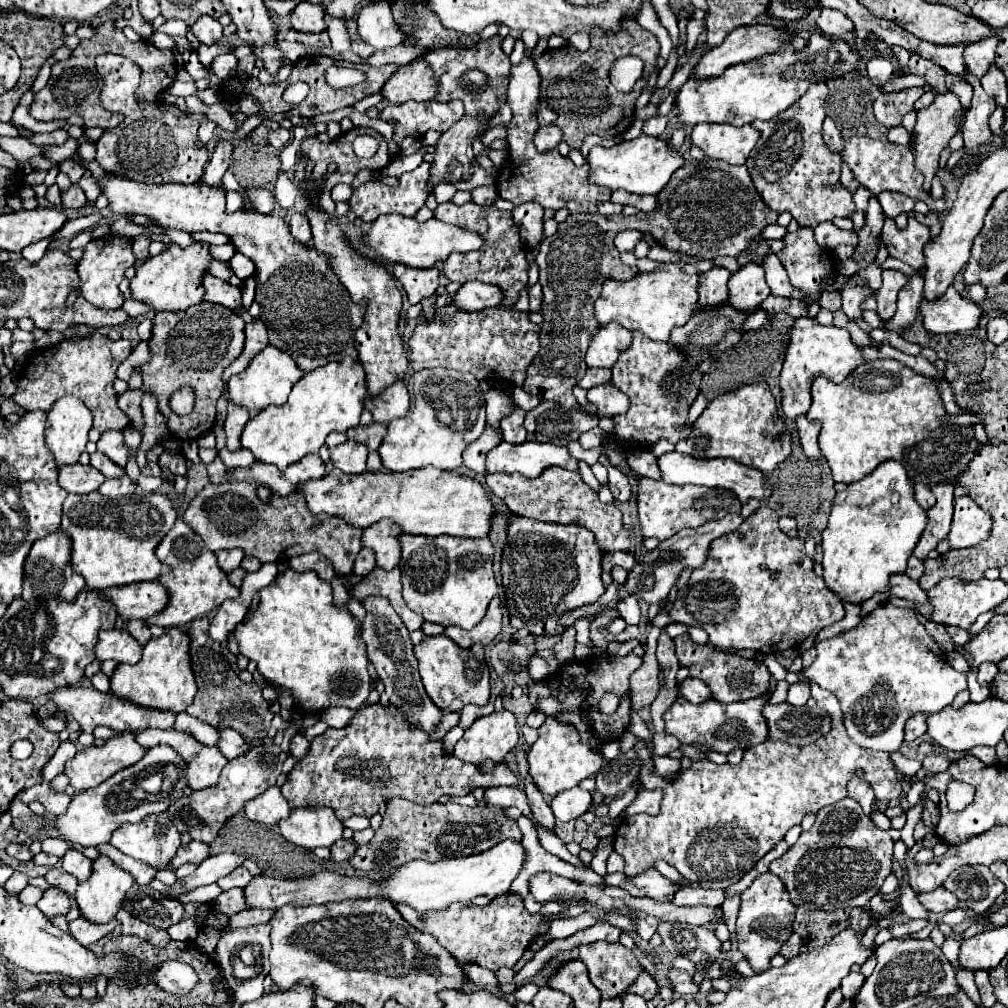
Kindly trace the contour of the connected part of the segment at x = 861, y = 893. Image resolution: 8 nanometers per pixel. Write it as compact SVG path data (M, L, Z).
M846 797L820 809L812 829L804 831L786 857L770 865L770 871L782 879L790 901L798 907L816 905L832 911L838 905L866 907L890 875L892 845L890 835L878 829L854 799Z

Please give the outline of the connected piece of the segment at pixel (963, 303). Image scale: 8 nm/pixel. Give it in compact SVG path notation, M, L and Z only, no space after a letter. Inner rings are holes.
M954 287L942 295L942 301L922 301L920 311L924 315L924 327L930 333L972 331L978 329L978 323L984 315L974 301L964 299Z

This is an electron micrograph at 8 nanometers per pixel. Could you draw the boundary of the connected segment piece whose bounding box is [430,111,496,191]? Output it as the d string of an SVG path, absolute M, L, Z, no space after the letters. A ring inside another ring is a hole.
M478 111L476 115L464 115L458 123L452 125L450 131L442 133L442 137L436 145L434 165L430 169L430 185L432 187L436 187L438 183L452 183L456 189L470 191L470 189L476 189L478 185L494 185L496 171L486 171L480 165L476 165L474 153L472 153L474 139L484 135L484 131L488 129L488 123L490 123L490 117L482 111Z

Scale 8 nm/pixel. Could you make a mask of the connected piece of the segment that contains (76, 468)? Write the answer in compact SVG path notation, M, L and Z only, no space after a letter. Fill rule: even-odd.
M74 463L74 465L58 467L58 483L68 493L84 495L84 493L96 491L104 479L106 477L102 477L102 473L98 473L98 469L94 469L92 465Z

